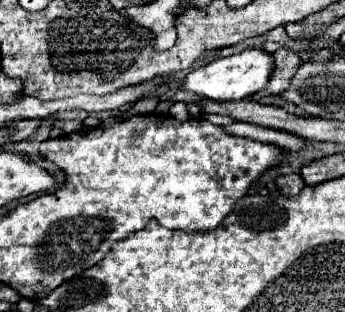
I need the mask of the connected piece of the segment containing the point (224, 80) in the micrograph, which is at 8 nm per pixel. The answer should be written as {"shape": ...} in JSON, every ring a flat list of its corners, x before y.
{"shape":[[247,49,237,55,221,57,217,61,211,61,209,65,189,71,187,77,183,79,183,89,203,95,205,99,213,99,213,101,239,101,239,99,245,99,245,97,257,93,259,89,263,89,269,83,273,69,275,69,275,65,273,65,273,57,269,53,265,53,261,49]]}

